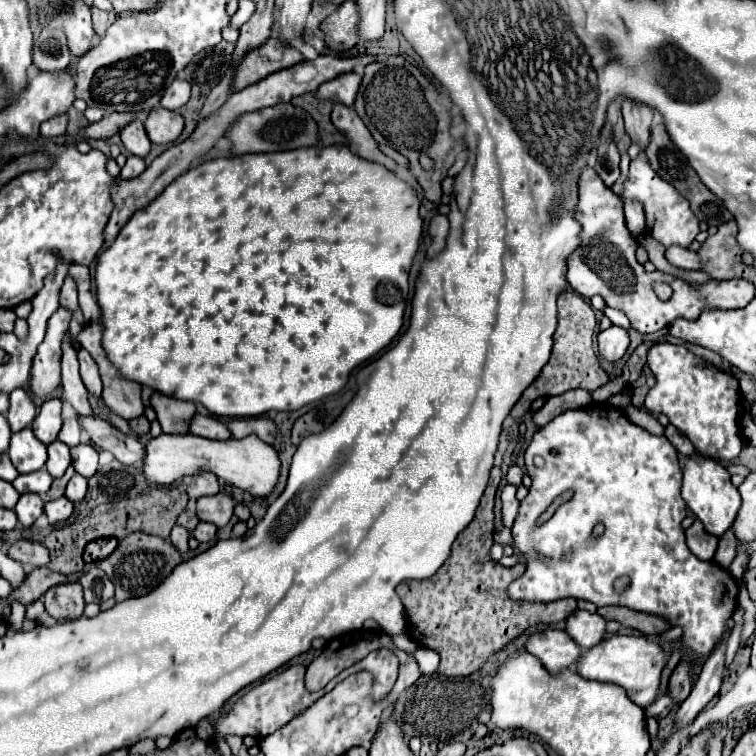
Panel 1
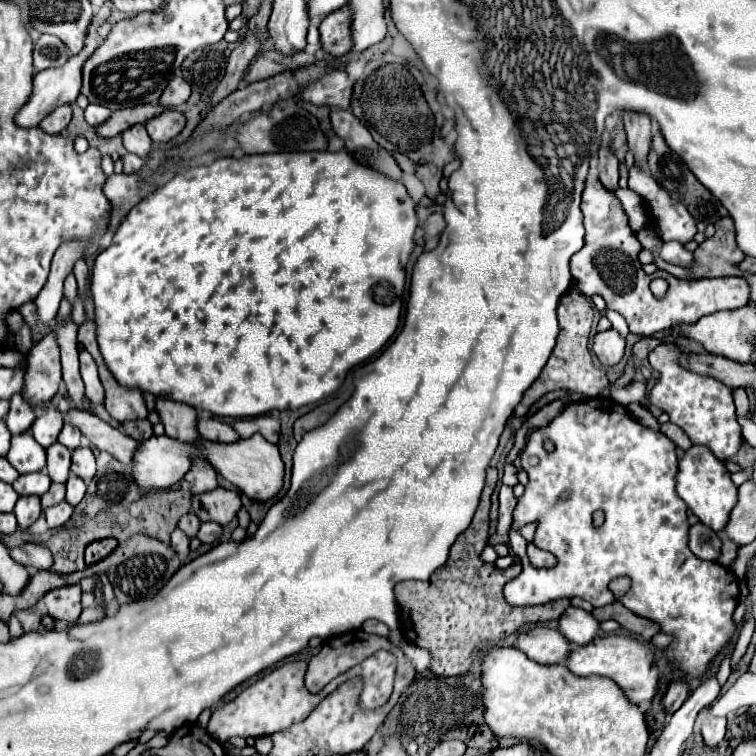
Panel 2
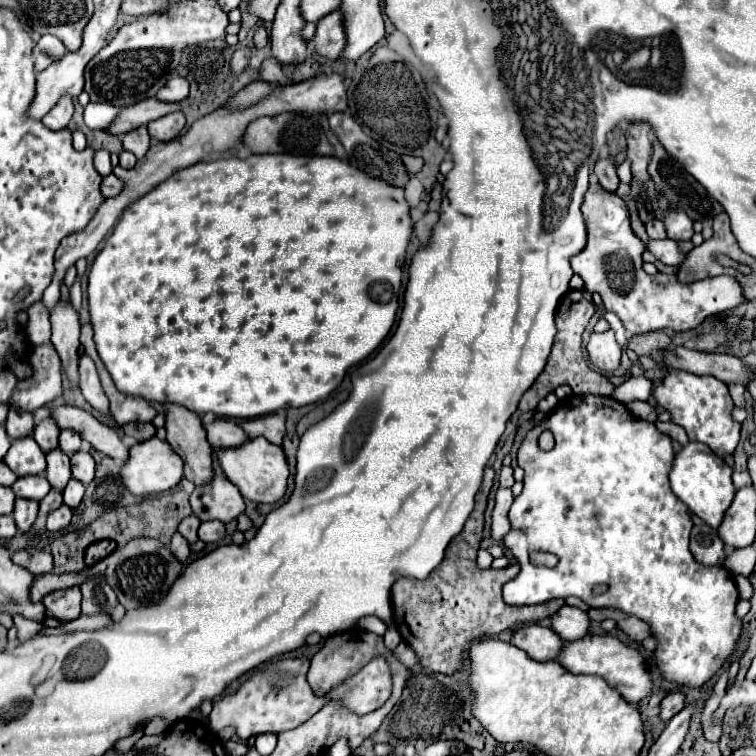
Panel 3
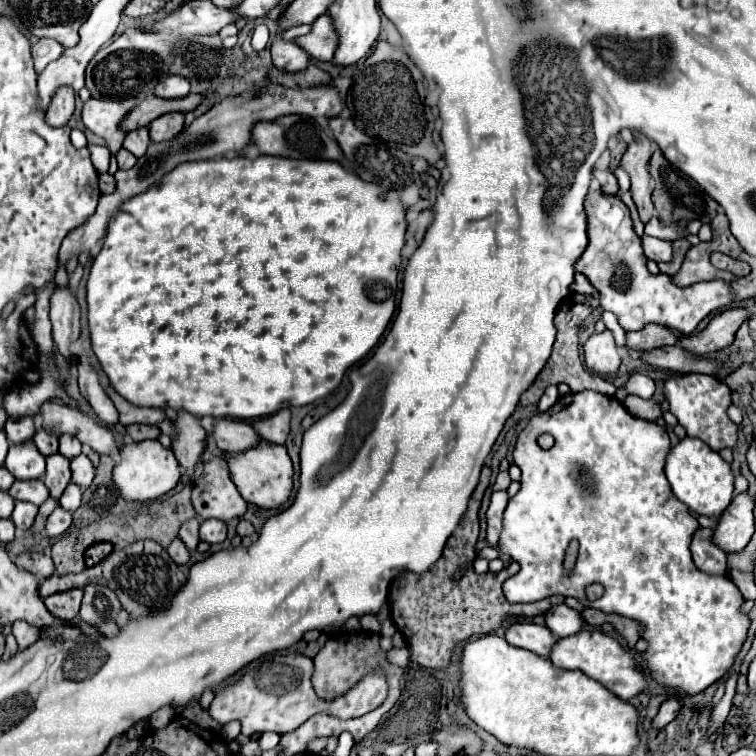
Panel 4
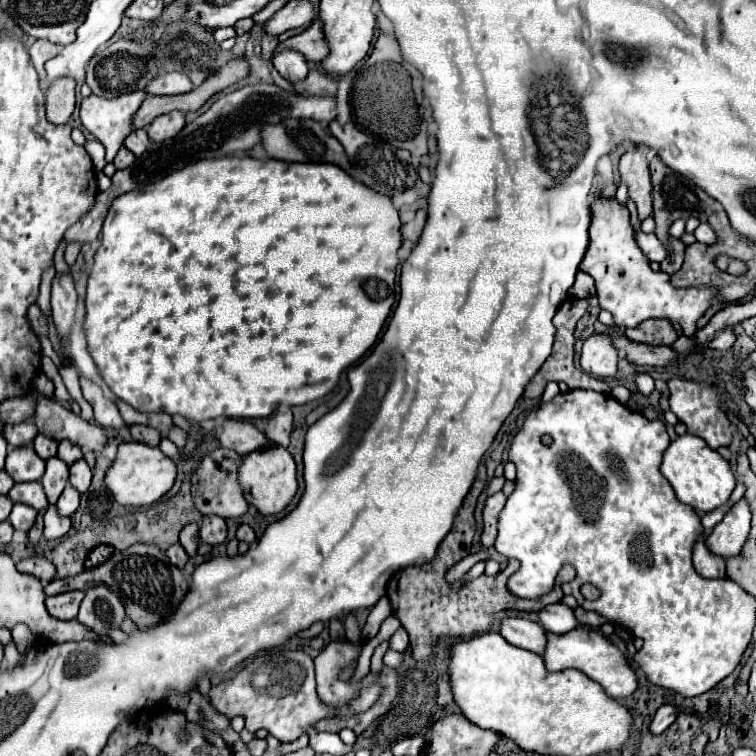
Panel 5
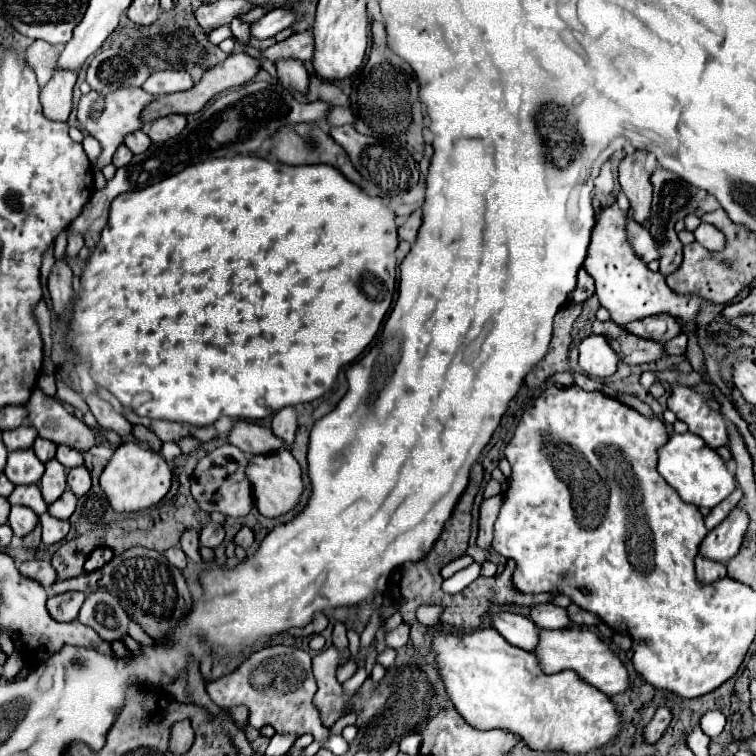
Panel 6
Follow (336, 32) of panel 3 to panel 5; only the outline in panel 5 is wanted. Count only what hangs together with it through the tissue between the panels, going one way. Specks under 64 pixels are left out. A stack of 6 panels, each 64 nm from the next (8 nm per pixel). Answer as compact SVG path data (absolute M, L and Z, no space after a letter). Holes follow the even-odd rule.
M316 20L312 26L308 26L302 34L298 34L298 36L292 36L292 38L288 38L286 42L280 42L278 44L278 48L274 50L274 52L278 52L278 50L284 50L284 48L290 48L290 50L298 50L306 60L314 60L314 62L320 62L328 52L328 46L326 46L326 42L324 42L324 36L322 36L322 22L320 20Z

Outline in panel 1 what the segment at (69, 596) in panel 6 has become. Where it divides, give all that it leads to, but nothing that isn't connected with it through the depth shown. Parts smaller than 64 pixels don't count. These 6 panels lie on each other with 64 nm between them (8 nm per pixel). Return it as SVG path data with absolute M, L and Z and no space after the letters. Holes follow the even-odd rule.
M72 582L72 584L60 584L50 588L44 594L44 606L46 612L56 620L80 618L84 610L82 586L78 582Z

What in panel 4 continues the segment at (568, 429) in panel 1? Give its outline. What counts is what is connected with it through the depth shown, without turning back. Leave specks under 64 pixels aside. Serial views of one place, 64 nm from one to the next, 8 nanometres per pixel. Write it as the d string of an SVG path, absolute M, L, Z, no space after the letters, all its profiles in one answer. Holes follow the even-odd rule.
M594 390L566 394L546 412L534 414L518 434L512 458L522 472L520 490L504 510L498 550L510 554L520 564L520 572L504 582L504 594L510 602L536 602L552 594L574 596L586 608L636 620L642 626L642 638L648 642L642 658L652 678L662 686L698 694L728 674L746 642L750 616L742 614L744 596L730 578L708 576L696 570L692 562L690 540L700 526L690 508L674 498L664 476L664 462L670 450L668 432L656 422L632 416L622 406L618 398ZM544 432L550 432L556 440L550 450L542 450L536 442L538 434ZM572 540L578 542L578 558L574 572L564 576L562 562ZM594 582L604 586L604 596L588 602L584 588Z

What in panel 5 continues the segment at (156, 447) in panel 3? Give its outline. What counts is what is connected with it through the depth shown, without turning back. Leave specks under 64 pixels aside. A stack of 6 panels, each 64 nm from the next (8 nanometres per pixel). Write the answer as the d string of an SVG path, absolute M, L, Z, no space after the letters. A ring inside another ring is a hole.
M124 442L118 446L116 460L106 470L104 482L120 506L148 506L160 500L176 480L176 464L166 458L160 448L142 442Z

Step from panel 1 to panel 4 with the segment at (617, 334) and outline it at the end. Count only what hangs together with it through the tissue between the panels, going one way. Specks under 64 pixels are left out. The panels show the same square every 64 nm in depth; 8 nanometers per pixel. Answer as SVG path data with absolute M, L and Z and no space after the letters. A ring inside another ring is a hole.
M604 330L602 334L594 334L584 344L584 364L588 370L592 370L598 376L616 374L620 366L620 354L610 330Z

